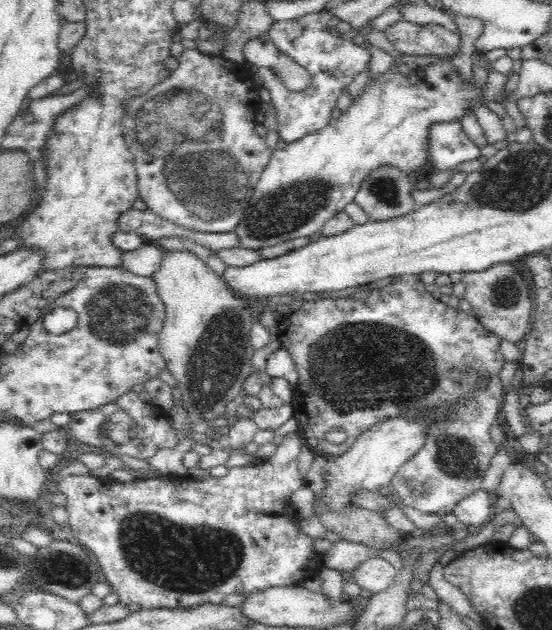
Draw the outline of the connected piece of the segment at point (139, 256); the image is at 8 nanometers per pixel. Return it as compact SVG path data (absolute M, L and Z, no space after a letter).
M146 244L134 251L123 251L121 268L128 273L150 278L162 263L163 251L158 244Z

